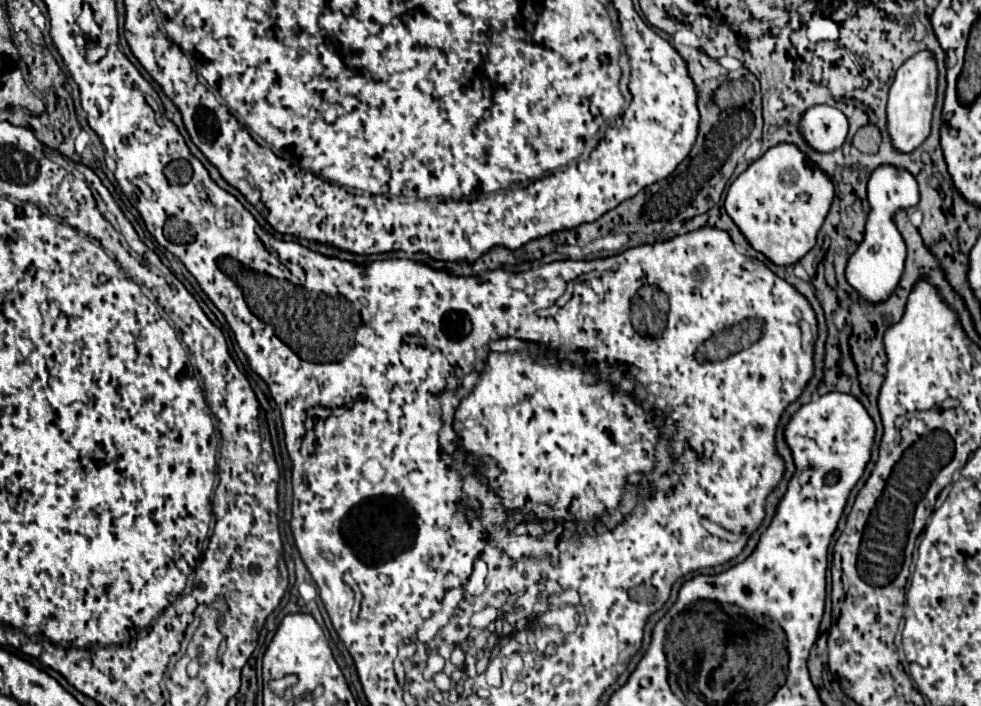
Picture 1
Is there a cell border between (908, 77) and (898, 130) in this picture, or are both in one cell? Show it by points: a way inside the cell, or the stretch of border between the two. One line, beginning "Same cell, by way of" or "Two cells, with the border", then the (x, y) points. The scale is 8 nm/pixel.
Same cell, by way of (901, 104)

